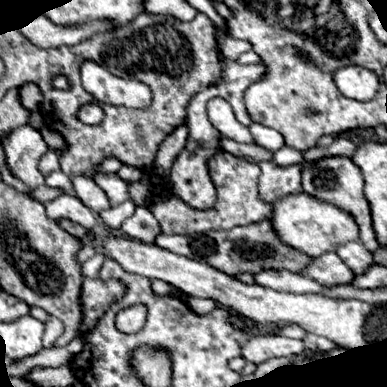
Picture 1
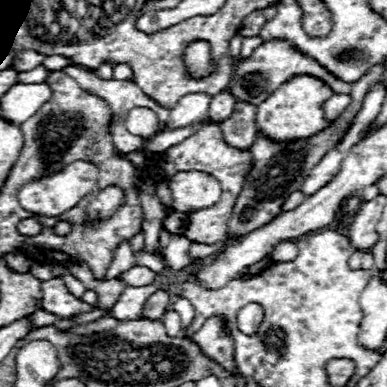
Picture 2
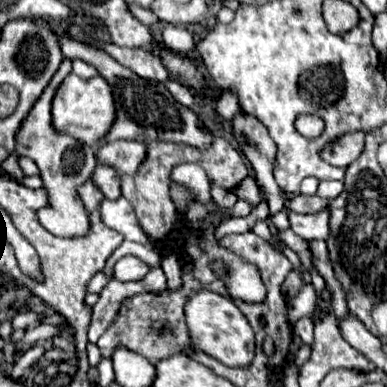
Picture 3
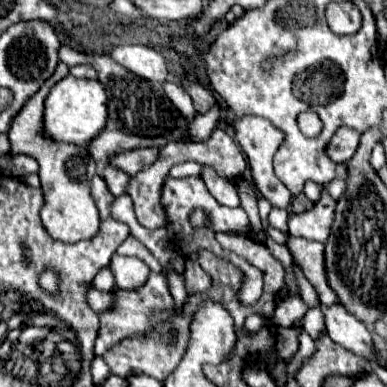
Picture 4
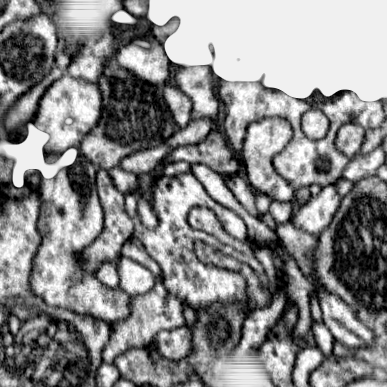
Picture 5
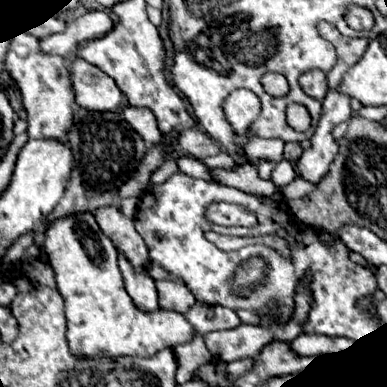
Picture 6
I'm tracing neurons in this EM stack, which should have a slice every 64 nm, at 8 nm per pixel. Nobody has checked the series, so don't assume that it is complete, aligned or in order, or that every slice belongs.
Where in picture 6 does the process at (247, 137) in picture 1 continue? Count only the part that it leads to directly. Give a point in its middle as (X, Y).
(175, 296)

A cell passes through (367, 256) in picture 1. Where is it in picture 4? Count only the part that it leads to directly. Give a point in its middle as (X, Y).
(86, 71)

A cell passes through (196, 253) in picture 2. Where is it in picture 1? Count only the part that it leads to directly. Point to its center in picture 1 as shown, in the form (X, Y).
(253, 248)

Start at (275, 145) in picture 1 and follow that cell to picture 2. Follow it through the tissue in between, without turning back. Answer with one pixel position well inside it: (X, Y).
(193, 109)

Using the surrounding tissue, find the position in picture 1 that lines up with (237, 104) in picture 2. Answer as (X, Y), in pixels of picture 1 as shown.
(291, 173)

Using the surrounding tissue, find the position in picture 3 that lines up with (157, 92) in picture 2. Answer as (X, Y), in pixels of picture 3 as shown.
(100, 252)

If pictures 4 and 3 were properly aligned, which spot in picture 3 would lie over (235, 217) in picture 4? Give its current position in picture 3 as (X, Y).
(235, 215)

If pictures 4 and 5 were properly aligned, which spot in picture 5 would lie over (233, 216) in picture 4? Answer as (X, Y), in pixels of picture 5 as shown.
(232, 216)

